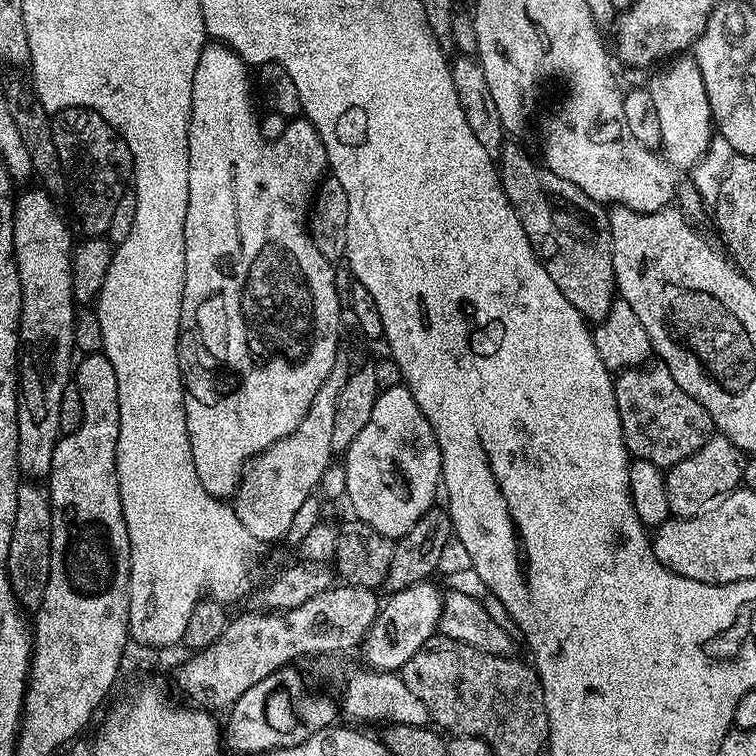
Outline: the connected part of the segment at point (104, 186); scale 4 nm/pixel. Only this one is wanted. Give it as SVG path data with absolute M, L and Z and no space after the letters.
M63 108L51 121L54 146L58 146L58 158L62 158L70 196L76 199L76 216L89 237L103 237L110 230L118 200L130 184L130 150L120 133L89 108Z

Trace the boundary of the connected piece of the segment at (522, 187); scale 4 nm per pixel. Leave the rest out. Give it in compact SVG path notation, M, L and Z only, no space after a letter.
M508 142L504 144L498 157L500 181L510 198L513 210L522 222L522 230L526 230L526 238L530 238L536 257L542 262L546 274L554 278L554 286L562 290L566 302L570 302L570 306L574 306L574 310L578 310L578 314L583 316L585 321L605 320L618 296L612 261L612 235L608 229L608 212L605 205L590 198L582 189L574 186L574 182L558 178L558 174L544 167L543 163L536 161L535 164L527 154L529 155L523 147Z

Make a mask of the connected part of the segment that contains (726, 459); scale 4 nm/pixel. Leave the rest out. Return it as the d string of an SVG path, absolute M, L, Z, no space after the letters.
M713 435L690 458L682 458L672 468L667 469L666 502L670 502L670 513L673 517L685 520L703 512L709 512L720 500L741 487L746 463L745 453L734 446L734 442L725 436Z

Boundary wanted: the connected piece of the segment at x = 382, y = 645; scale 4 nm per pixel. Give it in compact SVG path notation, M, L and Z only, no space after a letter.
M432 582L415 584L406 590L398 590L391 593L380 605L380 612L376 616L376 621L370 626L370 630L364 635L362 651L364 651L364 660L369 669L378 672L395 672L399 673L406 666L406 662L410 658L414 658L414 654L418 654L418 650L422 650L422 646L431 636L437 635L440 626L440 610L444 597L441 589L436 589Z

